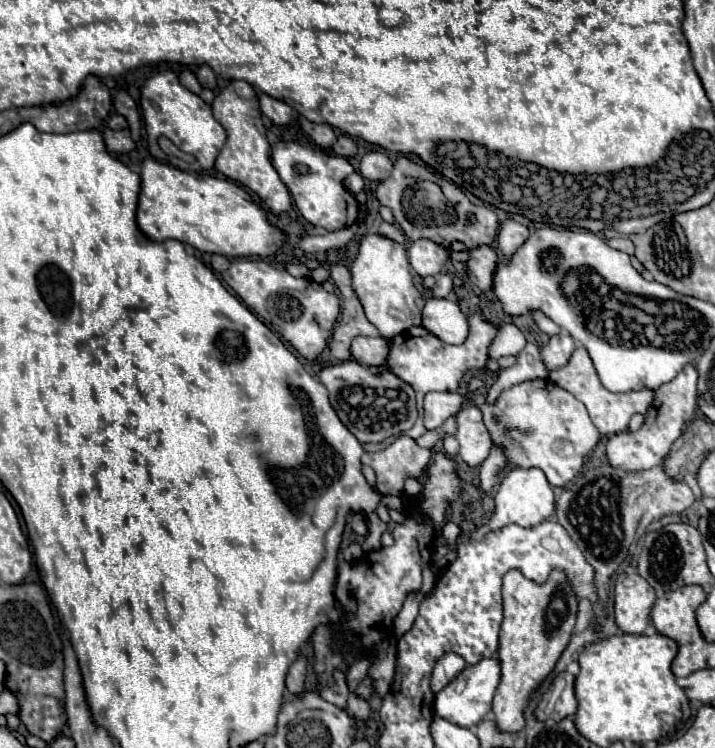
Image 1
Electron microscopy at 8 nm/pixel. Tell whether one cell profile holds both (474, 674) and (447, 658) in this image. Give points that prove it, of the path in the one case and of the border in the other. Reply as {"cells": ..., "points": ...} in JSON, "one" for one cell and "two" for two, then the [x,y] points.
{"cells":"two","points":[[435,694],[438,694],[446,687],[467,664]]}

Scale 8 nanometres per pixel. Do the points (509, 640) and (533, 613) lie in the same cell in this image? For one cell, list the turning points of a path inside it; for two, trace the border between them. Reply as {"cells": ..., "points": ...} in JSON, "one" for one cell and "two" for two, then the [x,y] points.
{"cells":"one","points":[[512,630],[524,627],[532,613]]}

